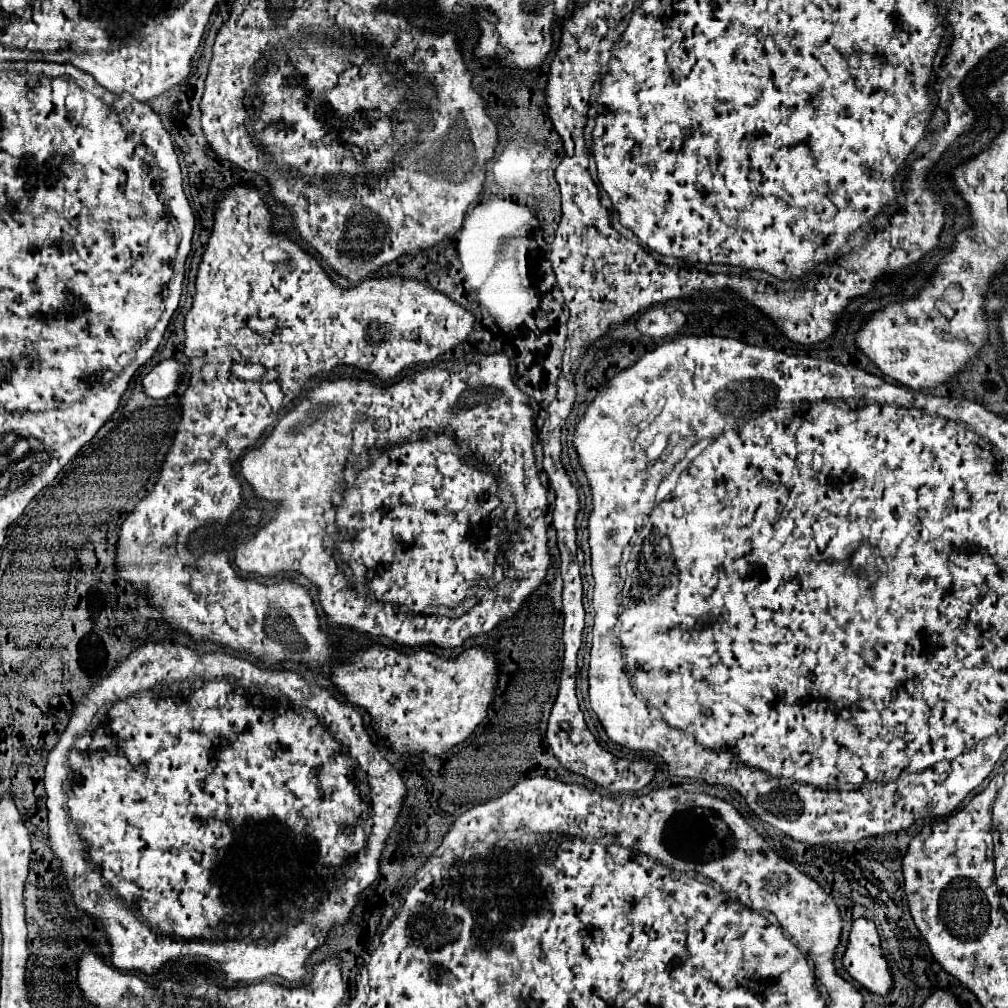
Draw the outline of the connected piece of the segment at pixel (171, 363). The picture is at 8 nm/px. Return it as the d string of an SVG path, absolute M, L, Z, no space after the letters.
M176 359L160 361L146 377L144 377L144 391L152 399L166 399L170 393L178 389L180 377L184 373L184 365Z

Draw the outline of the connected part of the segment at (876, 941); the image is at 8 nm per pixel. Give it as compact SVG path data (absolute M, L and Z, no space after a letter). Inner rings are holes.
M870 919L854 921L848 949L844 953L844 967L870 993L882 997L892 993L894 979L888 961L882 955L878 929Z

